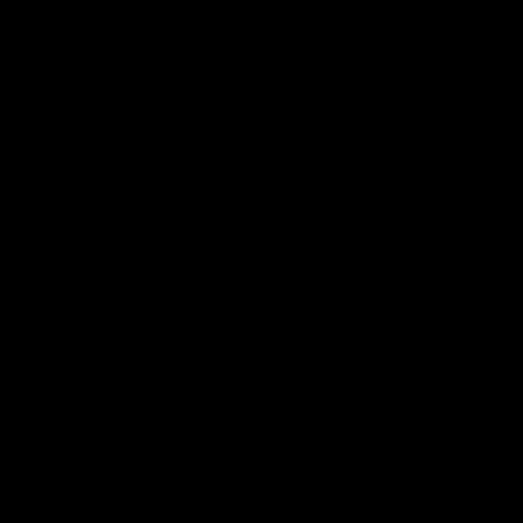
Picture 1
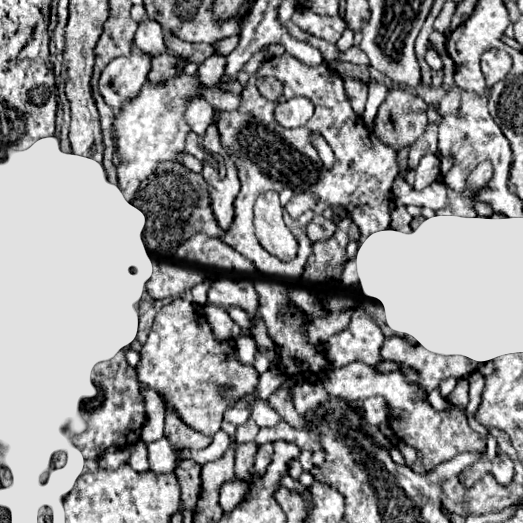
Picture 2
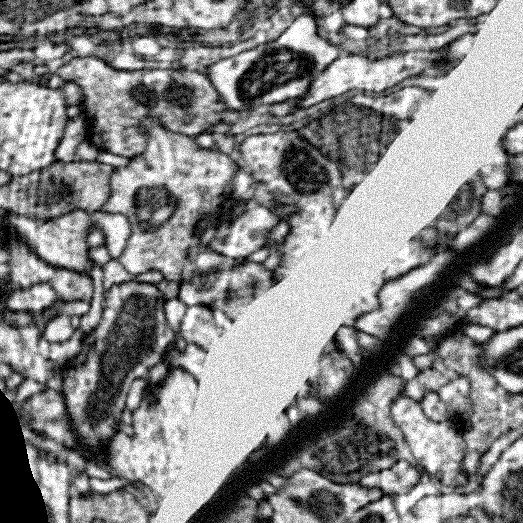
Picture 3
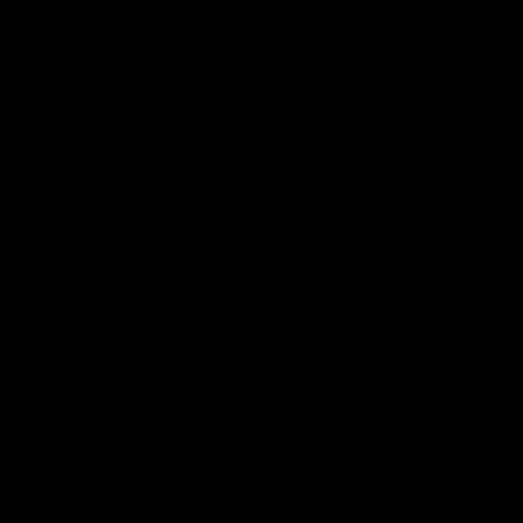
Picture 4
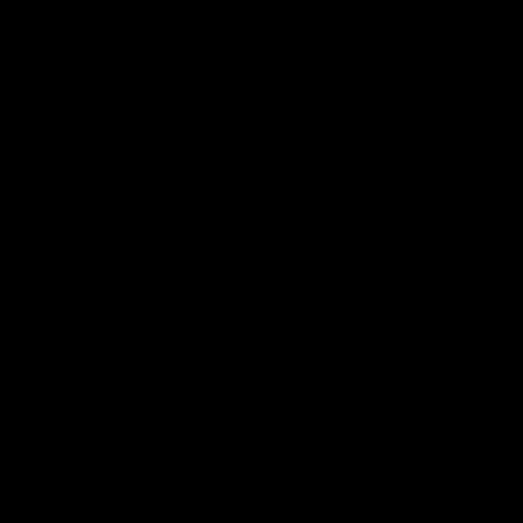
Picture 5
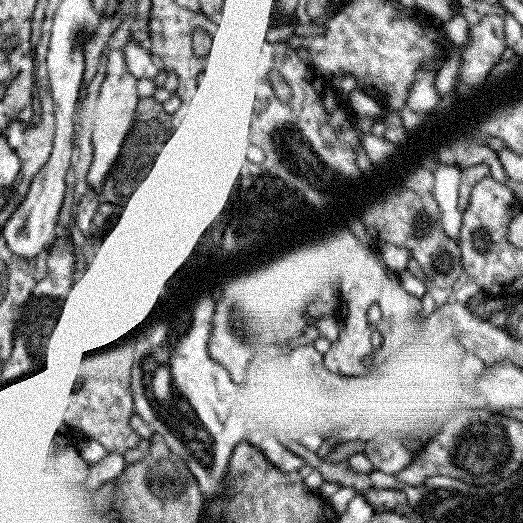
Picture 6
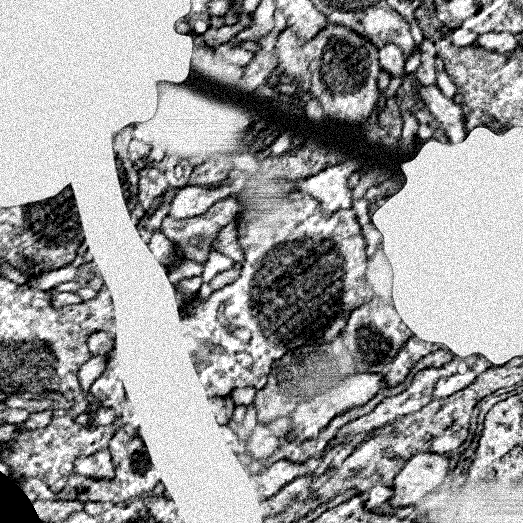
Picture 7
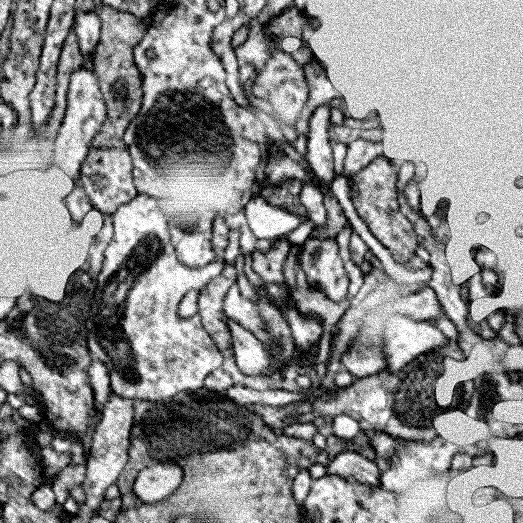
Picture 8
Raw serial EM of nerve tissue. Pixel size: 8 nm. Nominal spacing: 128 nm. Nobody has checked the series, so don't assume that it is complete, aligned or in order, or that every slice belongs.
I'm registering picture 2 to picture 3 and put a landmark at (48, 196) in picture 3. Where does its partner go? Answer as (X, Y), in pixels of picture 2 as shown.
(192, 488)

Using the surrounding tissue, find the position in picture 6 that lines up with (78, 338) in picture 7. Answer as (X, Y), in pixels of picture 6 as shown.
(340, 64)

